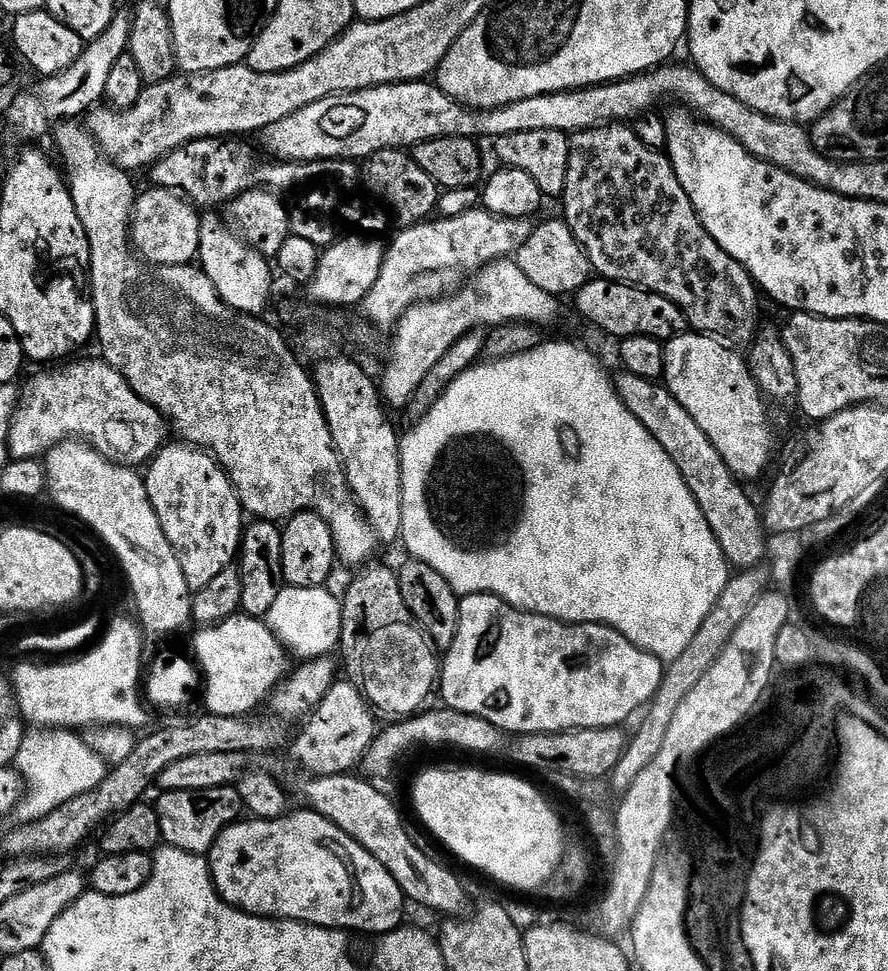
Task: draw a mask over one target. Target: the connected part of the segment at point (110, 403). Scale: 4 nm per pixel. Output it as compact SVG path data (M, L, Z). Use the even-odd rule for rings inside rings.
M95 359L53 376L40 376L33 382L28 397L25 400L23 397L12 416L8 435L11 459L43 457L54 445L73 438L100 439L104 440L102 451L106 459L123 468L135 469L140 466L136 464L147 465L164 447L170 433L164 415L143 400L118 370L104 363L103 359Z

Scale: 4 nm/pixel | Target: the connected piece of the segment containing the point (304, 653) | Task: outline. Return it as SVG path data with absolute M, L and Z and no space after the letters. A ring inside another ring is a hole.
M286 586L278 594L274 606L270 606L266 617L268 629L276 635L277 640L293 657L300 656L301 661L312 660L316 656L327 656L337 651L340 643L340 631L342 630L342 600L339 595L328 592L323 588L294 588Z

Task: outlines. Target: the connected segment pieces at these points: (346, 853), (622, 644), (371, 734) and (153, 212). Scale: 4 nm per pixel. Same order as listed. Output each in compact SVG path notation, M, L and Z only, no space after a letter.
M293 811L281 820L252 818L247 821L249 824L237 822L217 838L210 853L210 867L220 897L251 916L297 920L303 924L316 924L319 928L353 928L356 932L383 934L401 927L406 897L386 866L322 814L303 811Z
M476 592L461 599L458 634L443 657L438 692L444 695L447 707L486 718L486 722L498 726L505 734L614 728L632 715L635 717L651 702L665 667L665 661L634 646L606 624L565 624L549 616L521 612L487 592Z
M337 682L332 685L326 698L322 698L315 712L307 717L303 725L305 728L297 734L292 744L292 752L302 767L312 768L313 777L351 773L355 769L352 767L367 757L372 741L378 735L375 718L368 701L351 682Z
M155 186L149 189L137 195L130 217L130 240L135 251L152 266L191 265L200 251L201 213L177 193Z

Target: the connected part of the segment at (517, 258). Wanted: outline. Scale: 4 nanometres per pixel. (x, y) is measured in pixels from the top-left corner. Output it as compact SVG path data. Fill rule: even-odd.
M560 218L548 220L540 226L538 224L530 238L514 254L514 262L522 274L526 274L526 278L538 286L538 290L546 290L546 294L557 298L571 297L594 276L592 263L588 261L583 246L576 241L568 225Z

